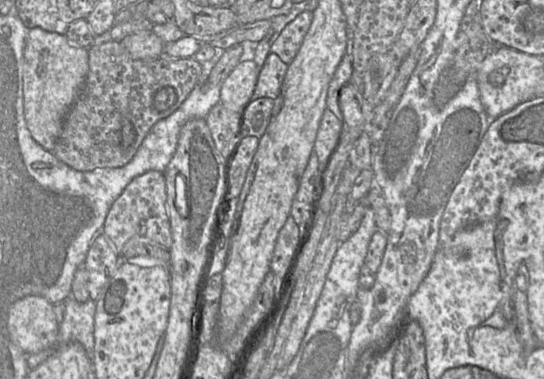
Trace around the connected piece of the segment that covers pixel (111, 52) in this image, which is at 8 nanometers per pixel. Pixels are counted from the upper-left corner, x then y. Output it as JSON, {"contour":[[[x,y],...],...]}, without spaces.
{"contour":[[[117,41],[91,46],[88,53],[89,71],[84,89],[68,112],[53,149],[58,161],[77,172],[117,168],[130,162],[153,125],[171,115],[185,101],[199,83],[203,70],[202,64],[194,58],[172,57],[164,52],[156,59],[135,59]]]}

